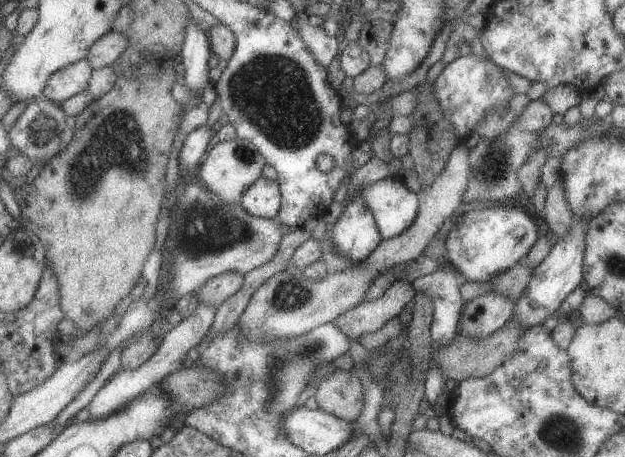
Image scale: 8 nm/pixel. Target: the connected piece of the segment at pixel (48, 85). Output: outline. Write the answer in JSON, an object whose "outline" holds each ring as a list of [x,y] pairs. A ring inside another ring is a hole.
{"outline":[[[85,57],[57,69],[46,78],[41,91],[42,98],[60,103],[86,90],[92,70]]]}

